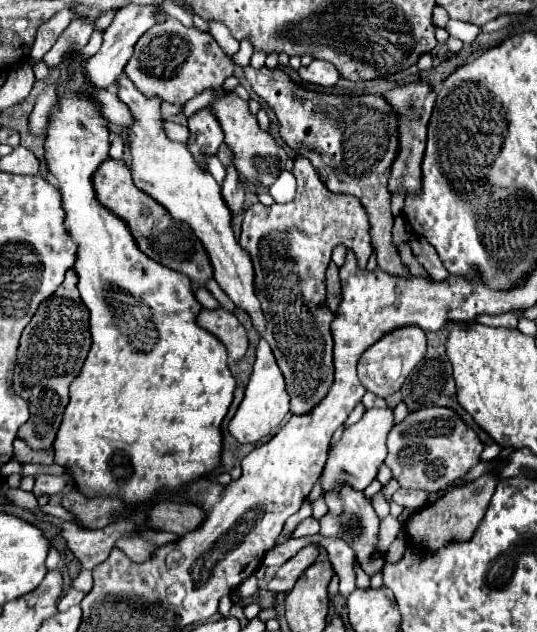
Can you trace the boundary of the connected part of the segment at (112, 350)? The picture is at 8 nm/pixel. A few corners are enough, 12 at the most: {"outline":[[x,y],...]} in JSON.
{"outline":[[67,53],[45,137],[91,351],[55,463],[143,503],[207,475],[235,379],[189,277],[93,173],[109,121]]}

